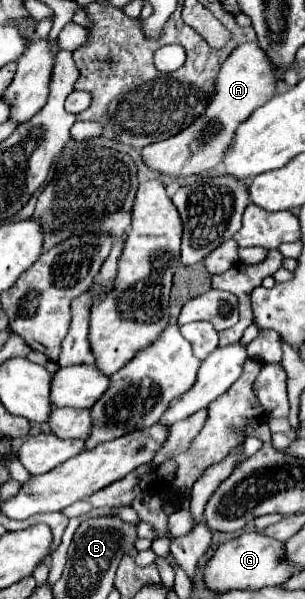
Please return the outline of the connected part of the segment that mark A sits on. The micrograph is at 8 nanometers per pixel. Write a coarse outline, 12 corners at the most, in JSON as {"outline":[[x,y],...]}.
{"outline":[[258,42],[238,46],[206,110],[144,146],[166,176],[216,168],[234,130],[278,94]]}

